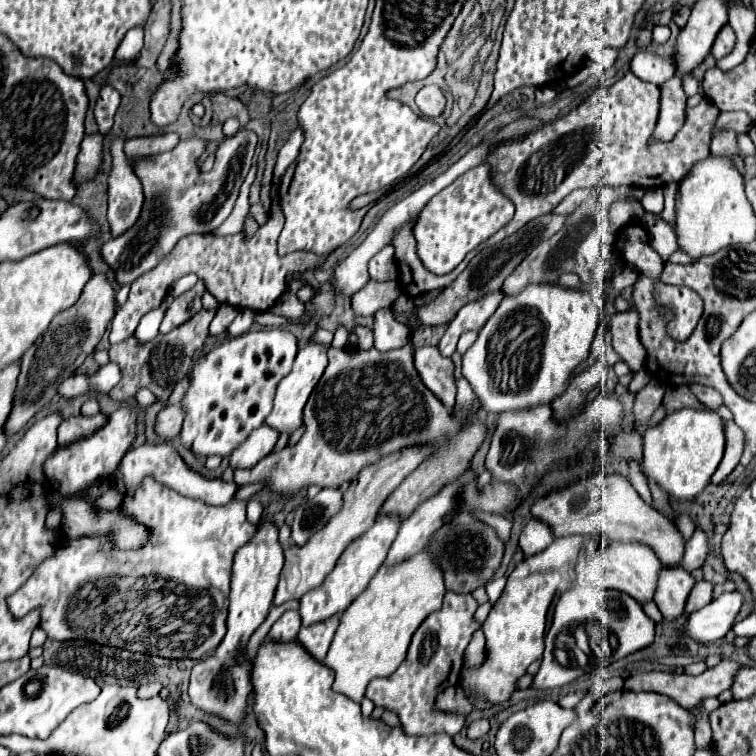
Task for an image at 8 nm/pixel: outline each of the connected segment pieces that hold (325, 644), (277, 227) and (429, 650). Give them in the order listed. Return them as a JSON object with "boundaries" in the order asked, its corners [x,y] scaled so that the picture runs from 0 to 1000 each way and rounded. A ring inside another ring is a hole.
{"boundaries":[[[[439,815],[439,820],[429,820],[429,825],[413,825],[413,828],[397,831],[394,847],[413,868],[418,868],[418,873],[426,876],[431,870],[431,862],[444,839],[447,823],[450,823],[450,815]]],[[[370,266],[360,267],[354,291],[349,299],[344,299],[333,315],[325,315],[320,307],[310,312],[246,312],[233,323],[233,328],[198,360],[180,368],[175,373],[169,397],[164,405],[153,410],[153,418],[146,431],[146,455],[156,455],[172,444],[177,444],[177,437],[185,426],[185,421],[201,410],[213,405],[217,392],[225,384],[225,376],[249,360],[259,362],[262,370],[272,376],[272,384],[291,399],[310,407],[331,407],[336,413],[352,413],[357,410],[365,397],[378,386],[384,365],[399,365],[407,357],[423,354],[434,336],[418,339],[418,336],[381,336],[370,341],[362,328],[362,312],[373,306],[377,288],[372,278]]],[[[590,783],[585,807],[566,815],[561,825],[556,825],[556,831],[548,836],[540,857],[540,868],[526,881],[526,886],[513,897],[497,897],[489,902],[484,913],[484,923],[492,926],[497,937],[503,934],[508,939],[519,939],[526,947],[534,971],[556,974],[556,971],[587,968],[593,974],[603,974],[614,963],[616,947],[606,942],[601,944],[601,942],[577,939],[574,931],[577,931],[577,921],[585,915],[585,905],[590,905],[598,897],[606,902],[608,897],[608,886],[614,881],[611,865],[622,852],[624,839],[635,831],[635,823],[627,820],[630,804],[632,796],[624,791],[624,786]],[[601,881],[603,889],[598,889]]]]}

